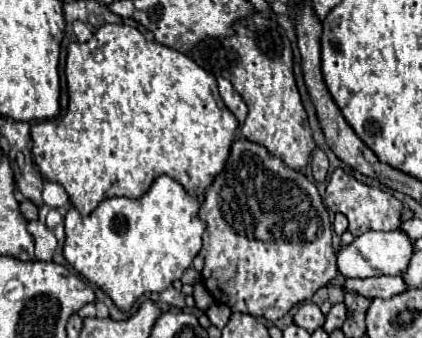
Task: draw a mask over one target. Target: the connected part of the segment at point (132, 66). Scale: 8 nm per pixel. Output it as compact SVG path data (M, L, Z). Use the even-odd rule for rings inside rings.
M104 25L96 31L96 37L92 41L70 43L68 45L66 81L68 81L68 95L70 95L70 107L68 107L66 115L50 119L50 121L34 123L32 129L30 129L30 135L32 135L32 143L34 143L32 153L34 153L34 159L40 167L42 177L48 179L48 181L60 183L66 189L66 193L70 195L70 201L78 209L80 215L90 215L98 207L98 203L102 203L108 197L128 197L128 199L142 197L150 189L152 181L160 175L168 175L168 177L176 179L188 191L190 197L202 199L204 191L212 185L214 177L224 169L224 163L230 155L230 147L232 147L232 141L234 141L234 133L238 129L238 119L228 111L228 107L222 103L222 99L220 99L220 105L218 105L216 77L210 75L208 71L204 71L200 65L196 65L188 55L184 55L184 53L180 53L172 47L160 45L156 41L148 41L136 27Z

